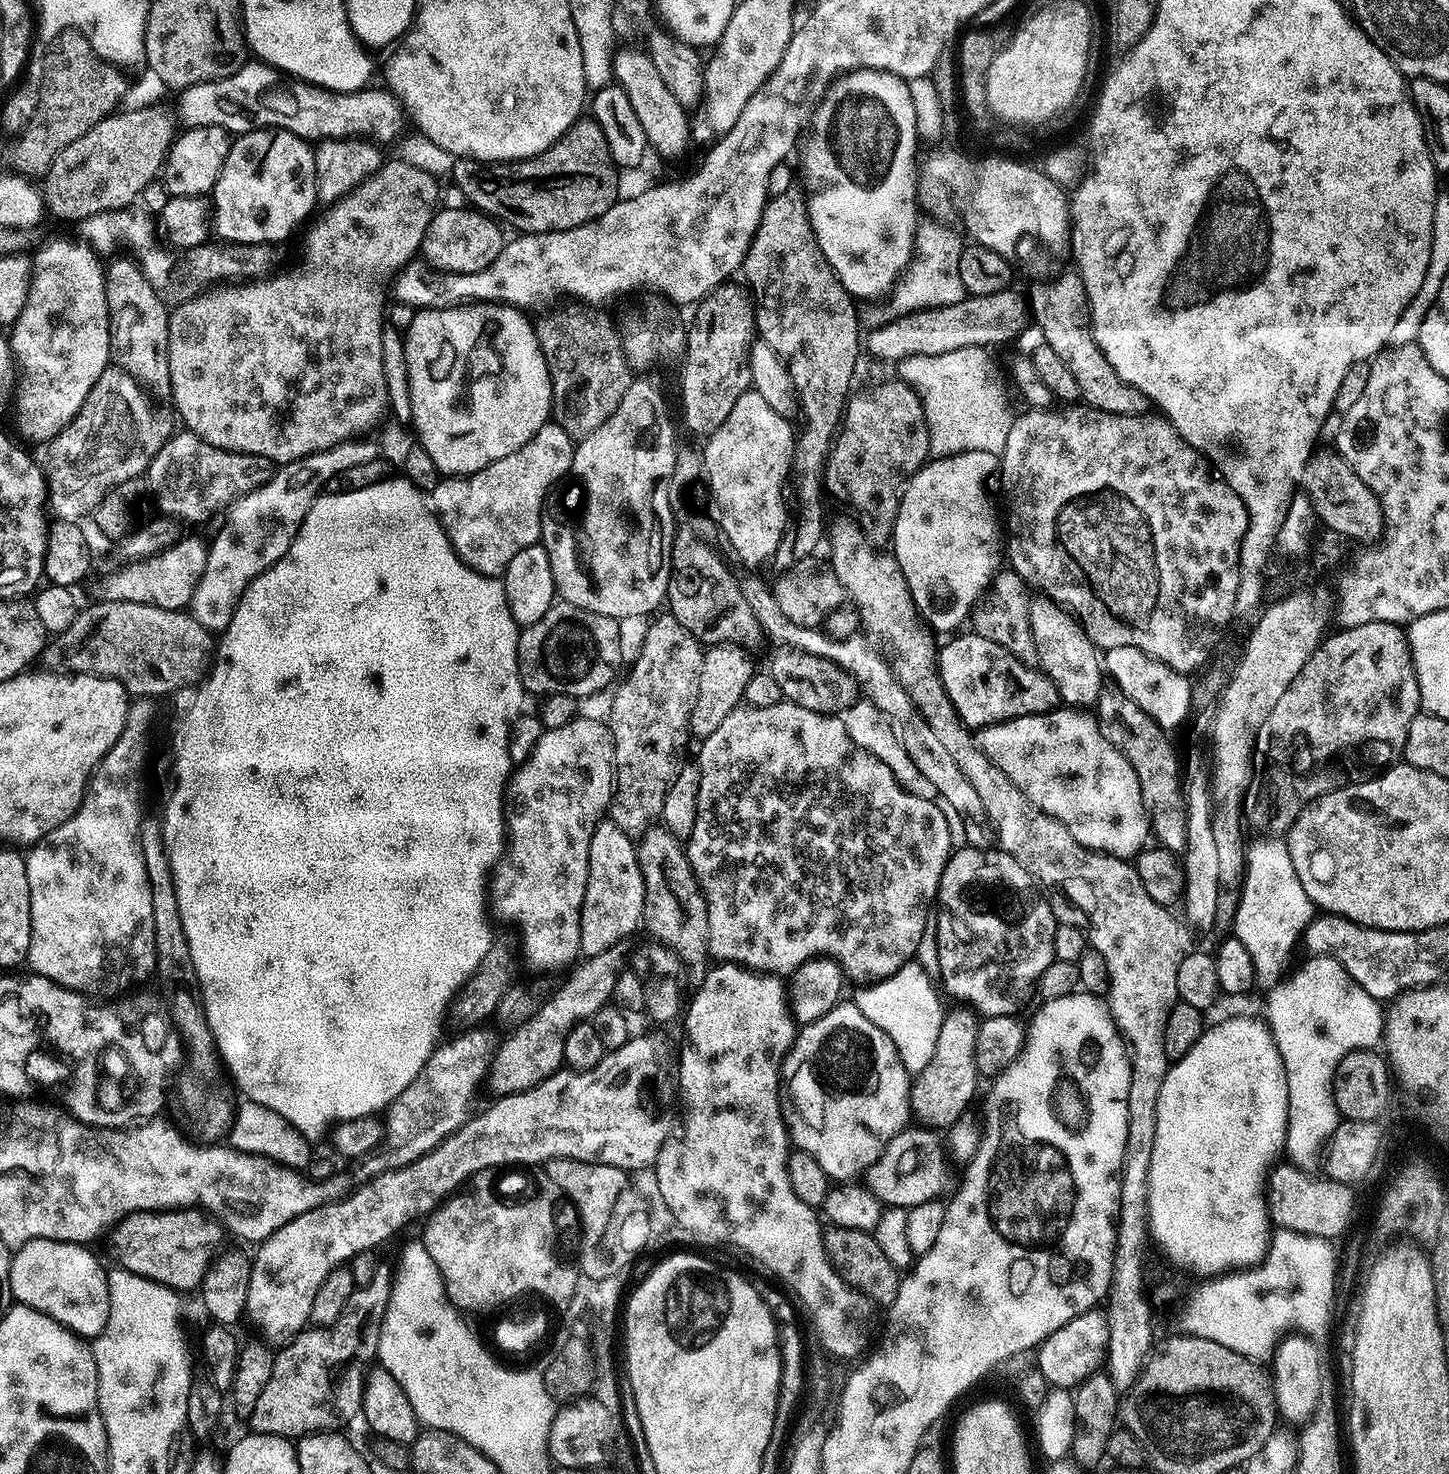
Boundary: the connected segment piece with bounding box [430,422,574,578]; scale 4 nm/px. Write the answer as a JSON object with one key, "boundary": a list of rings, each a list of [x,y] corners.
{"boundary":[[[549,422],[542,426],[542,430],[538,430],[538,434],[534,434],[534,438],[530,438],[530,442],[526,442],[526,446],[514,450],[514,454],[506,454],[506,458],[500,458],[498,462],[492,462],[490,466],[469,476],[441,479],[440,485],[430,494],[430,507],[440,519],[444,533],[450,538],[460,559],[483,576],[500,578],[510,558],[514,558],[518,550],[541,543],[540,516],[549,499],[548,488],[554,487],[556,483],[559,485],[571,473],[573,451],[572,437],[562,430],[560,424]]]}

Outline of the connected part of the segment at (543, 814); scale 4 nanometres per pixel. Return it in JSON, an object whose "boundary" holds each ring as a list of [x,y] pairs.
{"boundary":[[[577,718],[566,726],[547,729],[527,762],[519,765],[510,777],[506,859],[491,877],[490,896],[494,901],[495,915],[497,912],[502,919],[513,920],[520,926],[518,934],[522,939],[522,952],[527,963],[529,960],[540,968],[571,965],[581,955],[580,907],[588,881],[590,838],[597,824],[605,819],[606,809],[612,803],[613,747],[614,741],[607,723]]]}

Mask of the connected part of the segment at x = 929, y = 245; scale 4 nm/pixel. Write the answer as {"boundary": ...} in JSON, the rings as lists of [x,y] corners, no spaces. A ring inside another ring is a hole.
{"boundary":[[[921,223],[916,230],[917,256],[908,270],[908,279],[901,281],[892,294],[892,299],[901,313],[916,312],[918,309],[941,308],[964,300],[967,292],[959,273],[959,259],[964,247],[963,239],[940,224]]]}

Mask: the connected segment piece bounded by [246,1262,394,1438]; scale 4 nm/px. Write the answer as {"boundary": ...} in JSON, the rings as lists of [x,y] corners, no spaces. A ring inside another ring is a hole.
{"boundary":[[[383,1262],[377,1263],[375,1270],[372,1271],[372,1277],[366,1284],[359,1285],[351,1294],[346,1302],[346,1306],[342,1310],[342,1314],[338,1314],[338,1318],[329,1324],[326,1328],[318,1328],[315,1326],[309,1327],[303,1332],[299,1332],[292,1340],[287,1341],[283,1345],[284,1349],[281,1352],[277,1351],[273,1355],[274,1370],[270,1370],[270,1382],[266,1382],[266,1387],[262,1389],[261,1396],[258,1397],[258,1402],[254,1402],[252,1415],[247,1417],[246,1424],[251,1431],[258,1434],[274,1434],[275,1436],[287,1436],[289,1438],[299,1438],[307,1436],[309,1432],[331,1432],[333,1430],[343,1429],[343,1424],[348,1424],[352,1419],[361,1415],[362,1409],[360,1403],[364,1397],[364,1378],[370,1371],[370,1365],[377,1359],[376,1351],[378,1350],[378,1342],[380,1341],[380,1331],[382,1330],[382,1322],[386,1314],[386,1306],[390,1302],[390,1290],[392,1289],[393,1269],[388,1268]]]}

